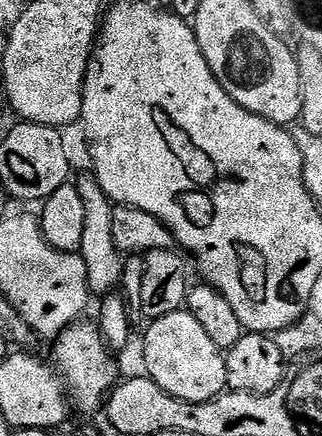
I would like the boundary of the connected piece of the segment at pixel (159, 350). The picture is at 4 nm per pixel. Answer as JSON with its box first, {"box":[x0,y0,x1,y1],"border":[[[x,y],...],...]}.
{"box":[144,311,229,403],"border":[[[178,311],[171,315],[154,317],[148,322],[149,330],[145,333],[145,369],[144,372],[163,391],[167,391],[175,399],[183,399],[191,403],[203,403],[218,397],[226,392],[229,380],[227,379],[227,367],[225,366],[225,353],[207,336],[203,326],[196,321],[195,315],[188,311]]]}

